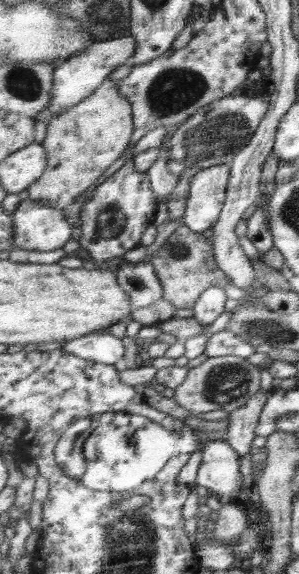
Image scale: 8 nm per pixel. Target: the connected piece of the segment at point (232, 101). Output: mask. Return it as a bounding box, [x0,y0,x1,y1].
[168,94,274,170]

